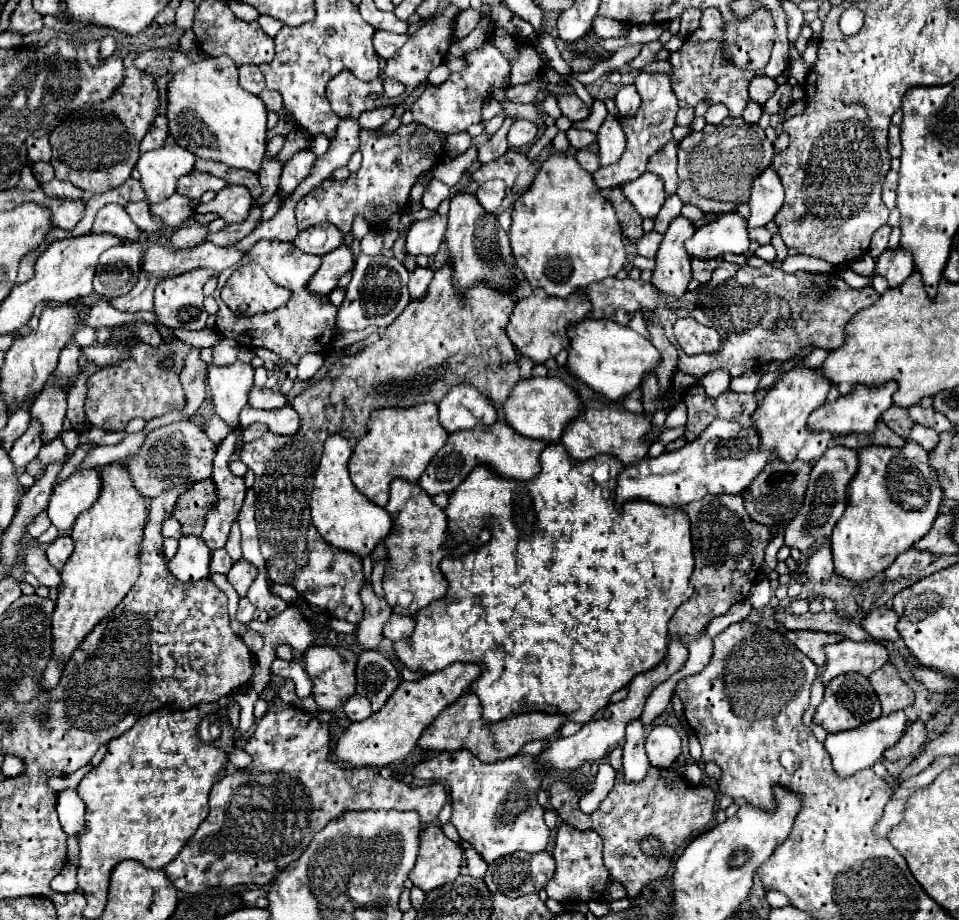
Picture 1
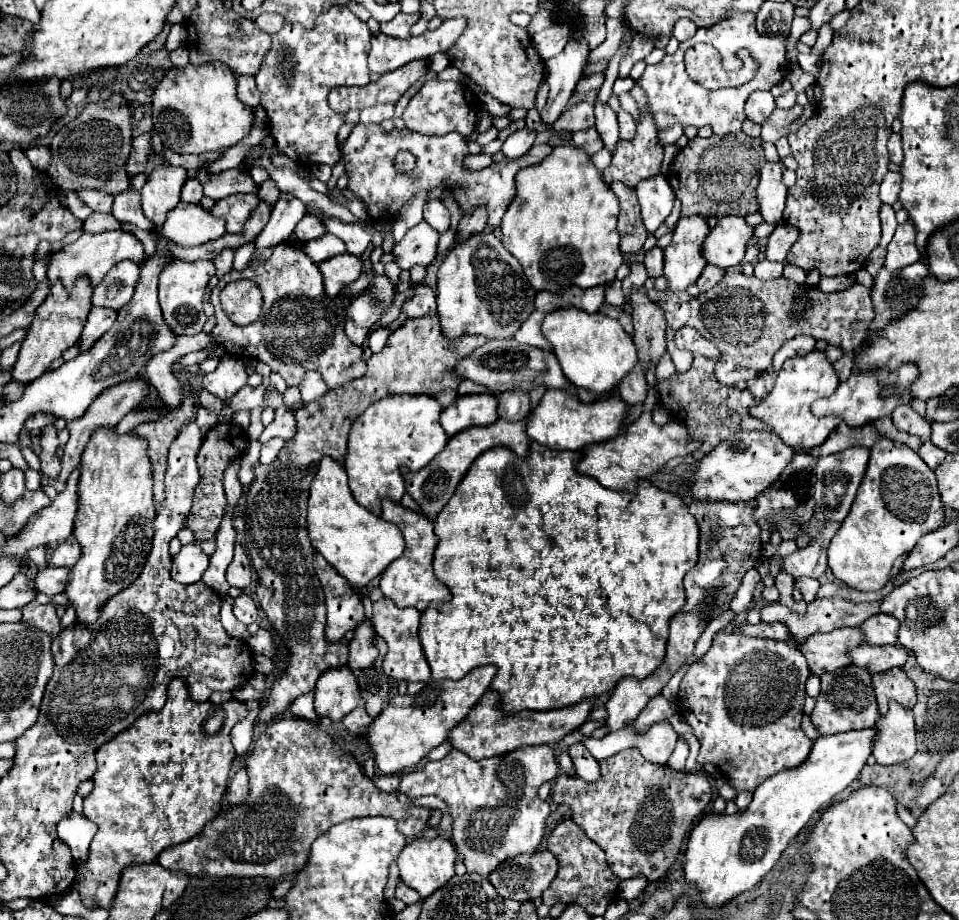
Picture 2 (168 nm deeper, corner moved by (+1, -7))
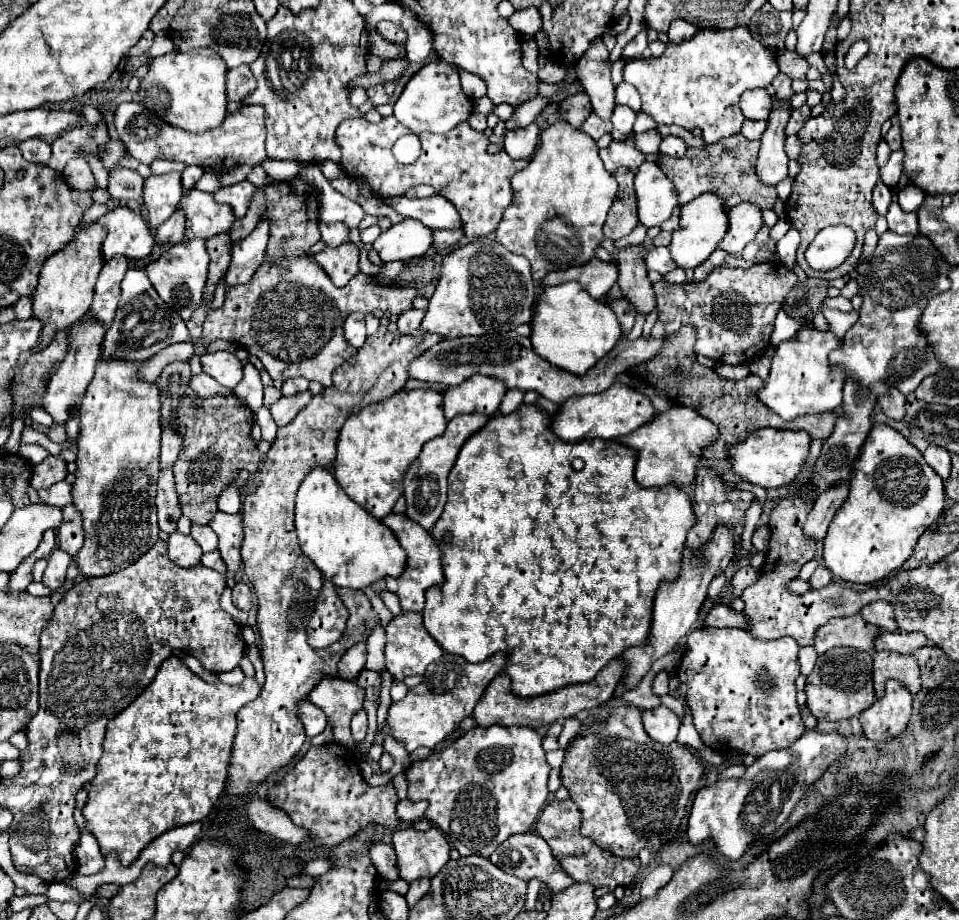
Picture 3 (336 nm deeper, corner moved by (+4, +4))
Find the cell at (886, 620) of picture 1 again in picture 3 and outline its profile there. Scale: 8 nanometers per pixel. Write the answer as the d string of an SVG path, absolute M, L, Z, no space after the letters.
M882 600L872 602L872 604L864 606L864 610L860 610L860 614L868 624L874 624L882 630L890 630L890 632L898 630L898 624L894 618L894 606L890 602L882 602Z

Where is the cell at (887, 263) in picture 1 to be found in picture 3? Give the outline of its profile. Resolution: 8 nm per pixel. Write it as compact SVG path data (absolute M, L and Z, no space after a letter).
M892 202L888 208L888 228L896 234L918 234L916 212L904 212L898 202Z

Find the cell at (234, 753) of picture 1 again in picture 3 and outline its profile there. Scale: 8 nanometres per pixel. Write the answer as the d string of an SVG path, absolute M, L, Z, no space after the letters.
M250 798L246 802L246 816L252 820L256 830L268 832L294 846L300 846L308 840L308 830L294 826L284 810L276 810L260 798Z

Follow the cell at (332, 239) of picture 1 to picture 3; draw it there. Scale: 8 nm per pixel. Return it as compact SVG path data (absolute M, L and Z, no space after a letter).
M320 222L322 240L324 240L328 246L332 246L332 248L348 242L348 232L350 232L350 230L348 230L342 222L336 222L336 224L324 224L324 222Z

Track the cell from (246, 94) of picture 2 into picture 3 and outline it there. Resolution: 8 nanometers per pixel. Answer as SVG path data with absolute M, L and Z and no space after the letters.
M238 66L228 70L228 82L226 82L226 96L232 102L242 102L252 90L256 88L256 78L250 70L250 66Z

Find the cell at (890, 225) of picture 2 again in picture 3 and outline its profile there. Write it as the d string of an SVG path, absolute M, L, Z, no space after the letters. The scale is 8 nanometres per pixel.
M878 180L876 188L874 188L874 208L876 208L876 212L884 216L884 214L888 212L890 200L892 200L892 192L890 192L890 188L886 188L884 182Z

